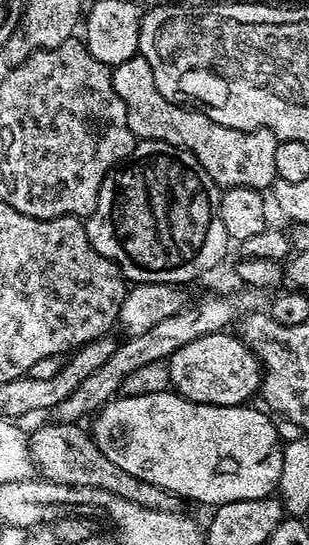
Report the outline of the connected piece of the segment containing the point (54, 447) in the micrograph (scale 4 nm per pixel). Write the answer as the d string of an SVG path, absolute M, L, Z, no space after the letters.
M52 420L49 426L40 426L33 434L27 435L28 451L39 477L46 482L67 486L102 488L102 492L114 492L114 496L122 496L122 500L130 500L133 504L142 504L142 508L154 508L170 513L177 513L181 509L181 499L176 495L146 480L138 480L138 476L130 476L130 472L122 472L122 468L113 464L106 457L106 452L98 448L91 433L82 427L83 425L75 422Z

